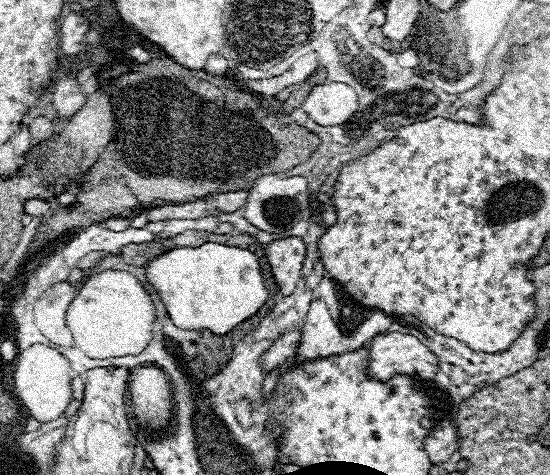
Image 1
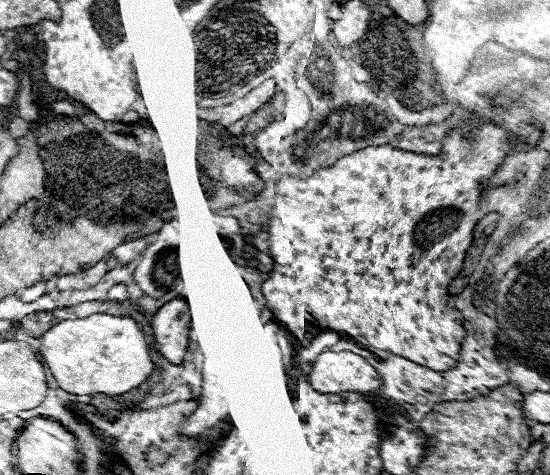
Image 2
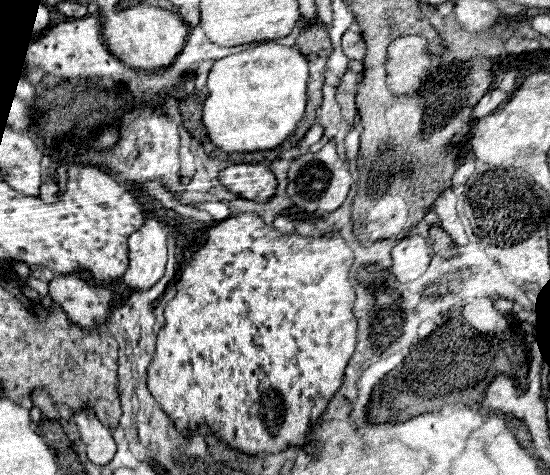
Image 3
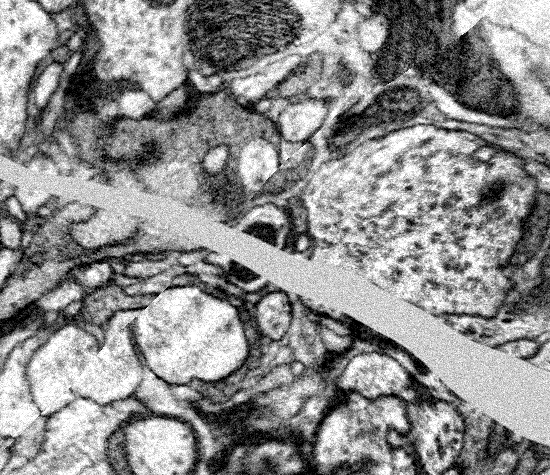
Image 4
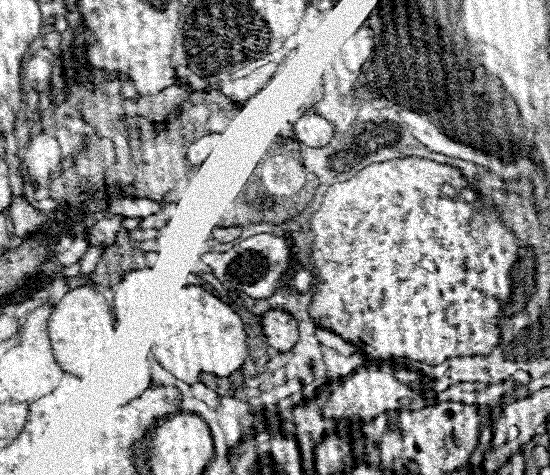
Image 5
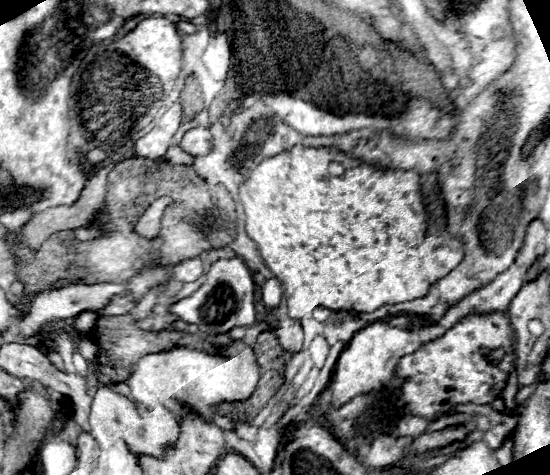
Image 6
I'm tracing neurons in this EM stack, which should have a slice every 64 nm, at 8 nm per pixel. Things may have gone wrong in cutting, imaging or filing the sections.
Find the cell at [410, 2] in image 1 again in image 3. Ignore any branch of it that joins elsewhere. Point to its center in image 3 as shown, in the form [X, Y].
[478, 312]

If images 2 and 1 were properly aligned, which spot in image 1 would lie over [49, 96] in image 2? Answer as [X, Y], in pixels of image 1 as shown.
[123, 43]

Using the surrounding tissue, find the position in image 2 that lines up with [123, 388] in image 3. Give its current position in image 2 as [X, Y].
[469, 389]

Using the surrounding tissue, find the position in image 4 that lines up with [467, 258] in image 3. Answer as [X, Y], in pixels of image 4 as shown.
[319, 55]

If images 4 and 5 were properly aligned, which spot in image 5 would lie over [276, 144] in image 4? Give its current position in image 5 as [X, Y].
[300, 155]

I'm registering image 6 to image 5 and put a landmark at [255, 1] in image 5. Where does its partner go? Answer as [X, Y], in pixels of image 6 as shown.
[135, 55]

